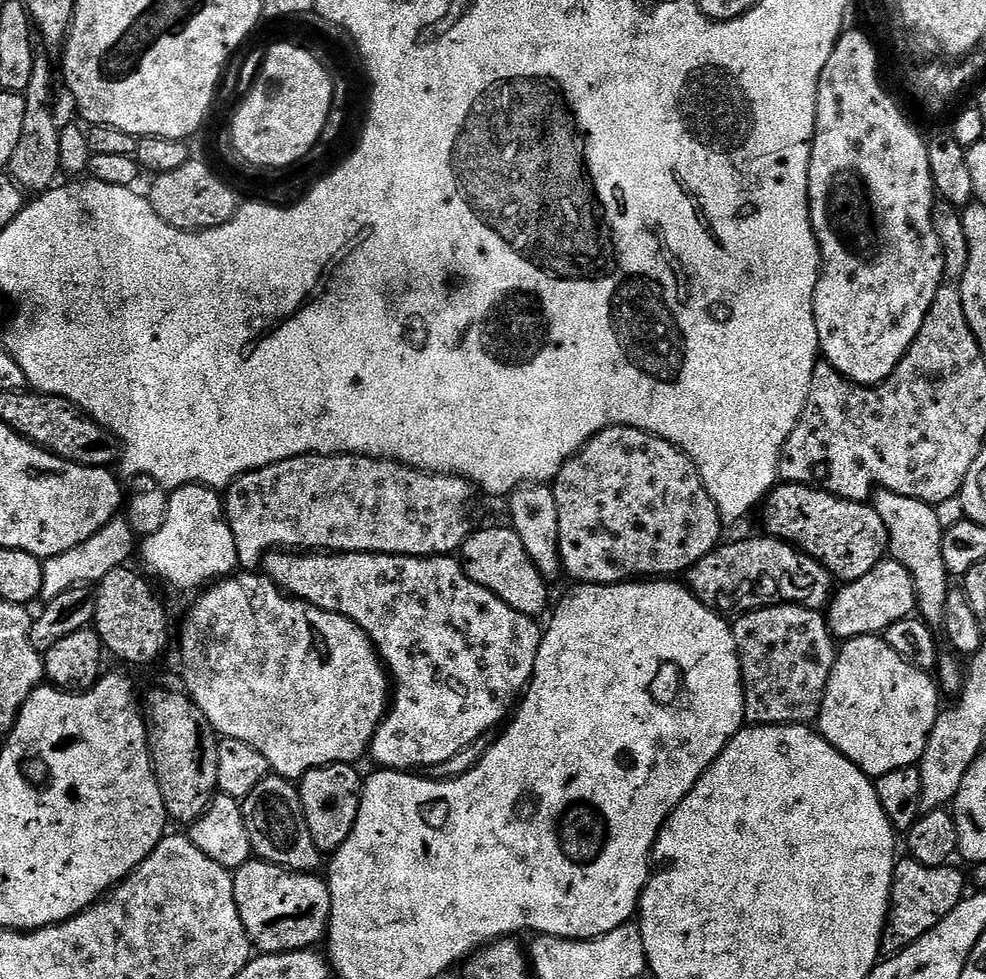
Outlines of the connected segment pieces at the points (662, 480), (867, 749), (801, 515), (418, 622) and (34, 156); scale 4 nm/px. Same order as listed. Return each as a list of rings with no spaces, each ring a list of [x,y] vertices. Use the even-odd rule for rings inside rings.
[[[614,426],[602,430],[594,438],[580,449],[576,455],[569,458],[562,466],[562,470],[551,481],[550,487],[554,494],[554,502],[558,506],[558,542],[560,543],[560,566],[563,575],[573,576],[573,581],[582,584],[623,584],[633,578],[676,578],[679,574],[687,573],[706,554],[710,554],[721,543],[720,528],[722,521],[716,504],[710,498],[710,494],[704,488],[700,473],[696,471],[692,460],[669,442],[660,436],[652,436],[649,432],[643,432],[637,428],[626,426]]]
[[[879,635],[859,636],[847,641],[837,651],[836,661],[822,698],[818,731],[824,739],[854,762],[870,778],[879,778],[899,768],[919,765],[928,745],[932,727],[942,711],[942,693],[937,681],[927,672],[919,672],[906,663]]]
[[[781,483],[768,493],[762,504],[764,512],[763,531],[778,540],[784,540],[814,558],[827,570],[833,578],[840,582],[851,582],[870,574],[874,566],[878,566],[885,559],[888,552],[888,535],[882,518],[878,518],[875,507],[855,500],[842,500],[838,496],[831,496],[828,492],[821,492],[819,488],[807,488],[801,484]]]
[[[273,550],[264,555],[262,561],[263,575],[274,581],[281,592],[308,604],[318,606],[327,612],[340,612],[350,618],[372,640],[372,645],[380,653],[380,659],[385,669],[390,673],[394,685],[394,695],[390,707],[384,713],[384,720],[376,728],[370,743],[370,756],[377,760],[384,770],[432,770],[436,765],[454,758],[462,750],[477,743],[500,719],[503,721],[509,715],[510,709],[517,703],[518,697],[528,687],[532,678],[534,662],[538,658],[538,646],[542,628],[533,617],[522,614],[512,608],[507,599],[495,596],[490,590],[478,586],[464,572],[463,563],[451,555],[446,556],[382,556],[379,552],[342,552],[329,554],[319,550]]]
[[[37,58],[34,62],[30,86],[26,86],[22,95],[26,102],[26,122],[22,125],[22,138],[6,172],[25,193],[39,194],[57,183],[56,175],[60,172],[60,132],[56,129],[56,116],[52,113],[52,68],[44,58]]]

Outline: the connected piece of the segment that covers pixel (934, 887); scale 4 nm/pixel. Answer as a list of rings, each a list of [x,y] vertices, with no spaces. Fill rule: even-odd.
[[[911,858],[897,863],[892,879],[892,900],[888,903],[888,922],[884,926],[882,948],[885,953],[895,954],[909,948],[915,940],[934,930],[934,926],[938,926],[938,922],[964,899],[964,876],[952,867],[931,868]]]

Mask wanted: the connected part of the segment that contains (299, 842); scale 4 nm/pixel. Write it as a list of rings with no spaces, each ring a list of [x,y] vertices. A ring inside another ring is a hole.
[[[270,774],[244,797],[240,813],[244,816],[252,851],[259,859],[280,868],[289,868],[291,872],[315,873],[319,869],[316,867],[320,864],[322,853],[314,846],[314,838],[310,838],[304,811],[300,809],[300,794],[293,781]]]

